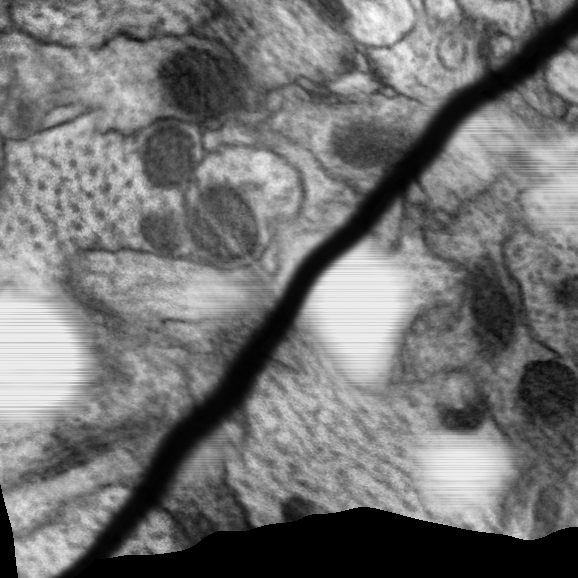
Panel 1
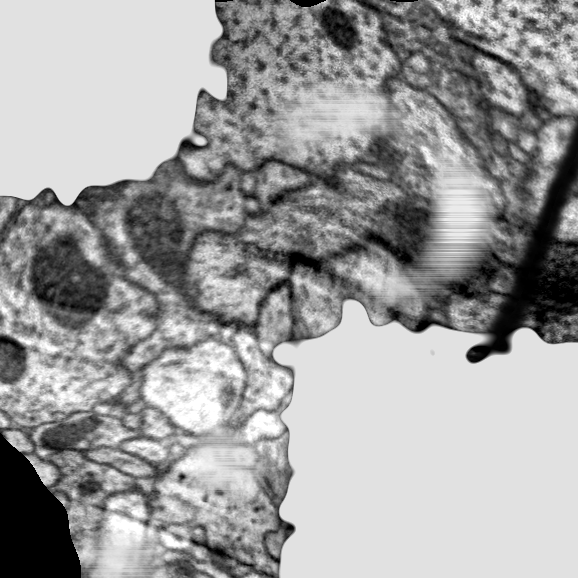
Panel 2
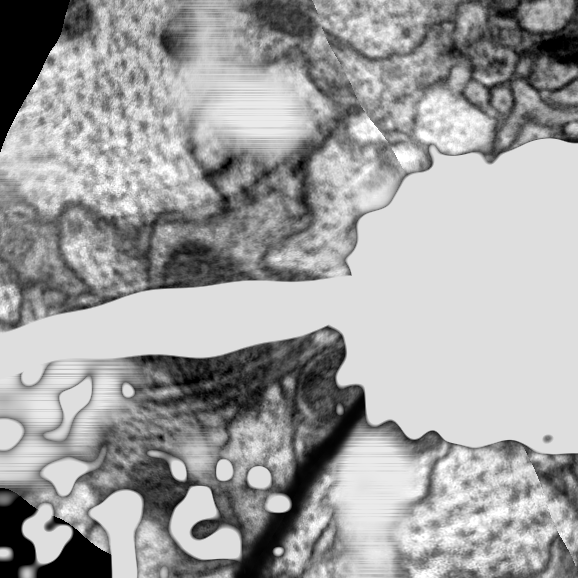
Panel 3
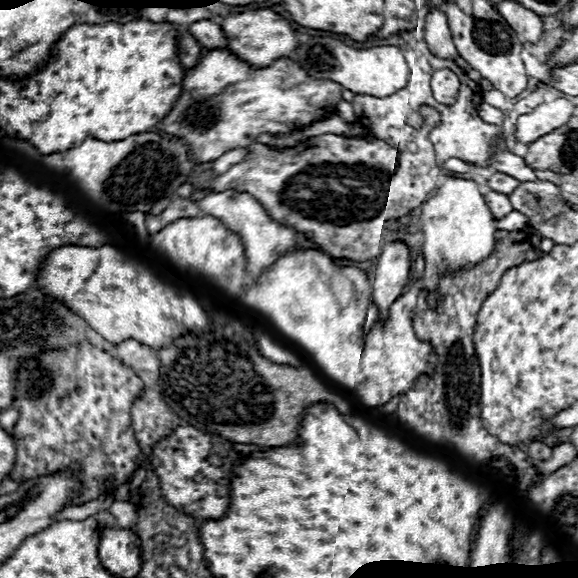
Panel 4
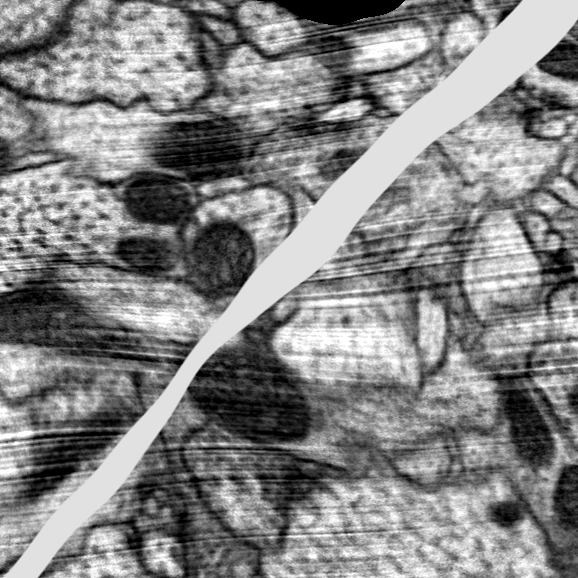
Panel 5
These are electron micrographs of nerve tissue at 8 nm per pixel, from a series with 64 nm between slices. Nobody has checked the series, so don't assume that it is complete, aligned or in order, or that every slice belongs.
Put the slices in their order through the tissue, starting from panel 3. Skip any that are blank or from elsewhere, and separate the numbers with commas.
3, 4, 1, 5, 2

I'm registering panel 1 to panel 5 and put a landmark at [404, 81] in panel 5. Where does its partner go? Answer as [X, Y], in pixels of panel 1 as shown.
[402, 58]

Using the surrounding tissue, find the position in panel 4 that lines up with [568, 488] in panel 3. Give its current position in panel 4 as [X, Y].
[180, 44]

